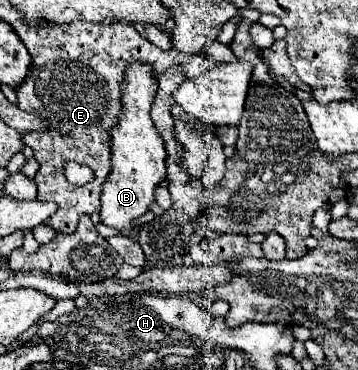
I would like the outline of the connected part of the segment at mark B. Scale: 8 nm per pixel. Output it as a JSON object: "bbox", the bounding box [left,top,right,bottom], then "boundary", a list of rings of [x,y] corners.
{"bbox":[101,62,167,238],"boundary":[[[133,62],[125,70],[123,88],[123,110],[119,116],[117,126],[111,130],[111,162],[113,168],[105,178],[103,192],[101,192],[101,222],[119,230],[123,236],[135,238],[139,236],[141,226],[137,226],[137,218],[149,212],[149,206],[155,202],[157,186],[167,178],[165,172],[165,142],[153,126],[149,116],[151,102],[157,92],[157,80],[151,74],[149,66]]]}

